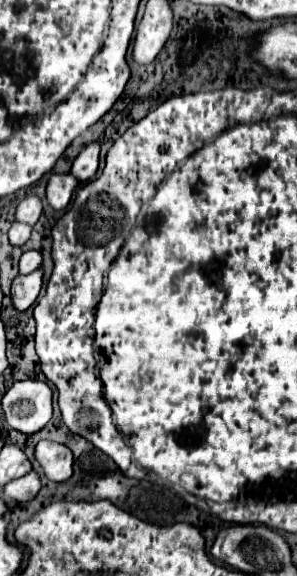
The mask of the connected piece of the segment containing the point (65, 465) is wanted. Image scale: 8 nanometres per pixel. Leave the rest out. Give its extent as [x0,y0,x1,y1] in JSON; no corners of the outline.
[34,441,72,481]

